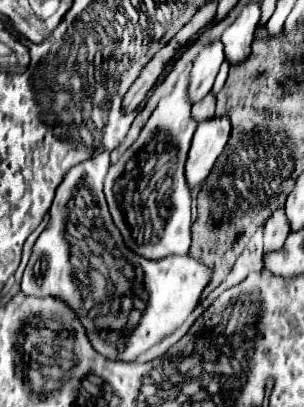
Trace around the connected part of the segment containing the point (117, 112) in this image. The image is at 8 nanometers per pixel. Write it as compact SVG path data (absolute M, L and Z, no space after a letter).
M119 85L117 95L113 95L109 101L109 105L111 105L109 119L103 129L103 149L107 149L107 151L113 151L125 139L125 135L131 127L131 121L133 121L133 117L125 117L121 113L121 97L125 91L127 91L127 85Z

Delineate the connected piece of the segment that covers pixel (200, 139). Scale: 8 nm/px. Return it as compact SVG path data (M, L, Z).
M227 115L213 117L207 119L205 123L199 123L185 167L185 177L189 187L195 187L207 179L217 157L227 145L229 133L231 133L231 123Z

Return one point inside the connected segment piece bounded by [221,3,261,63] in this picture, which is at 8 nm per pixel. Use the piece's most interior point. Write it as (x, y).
(237, 39)

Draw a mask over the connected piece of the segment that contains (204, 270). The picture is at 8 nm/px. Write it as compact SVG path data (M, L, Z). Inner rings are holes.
M99 153L75 167L71 167L61 181L61 185L55 191L53 205L49 209L49 223L45 231L39 235L31 259L25 267L23 279L21 279L21 291L25 295L43 297L43 295L55 295L69 303L81 323L87 329L87 337L93 343L93 347L111 361L135 361L141 353L145 353L149 347L157 345L165 337L169 337L181 323L189 317L189 313L197 307L203 289L209 285L213 271L199 263L193 257L165 257L159 261L143 259L141 255L133 253L123 245L123 239L117 231L117 227L111 221L105 195L103 195L103 179L109 169L109 153ZM119 299L123 299L123 305L117 307ZM133 303L145 303L141 313L133 309Z

